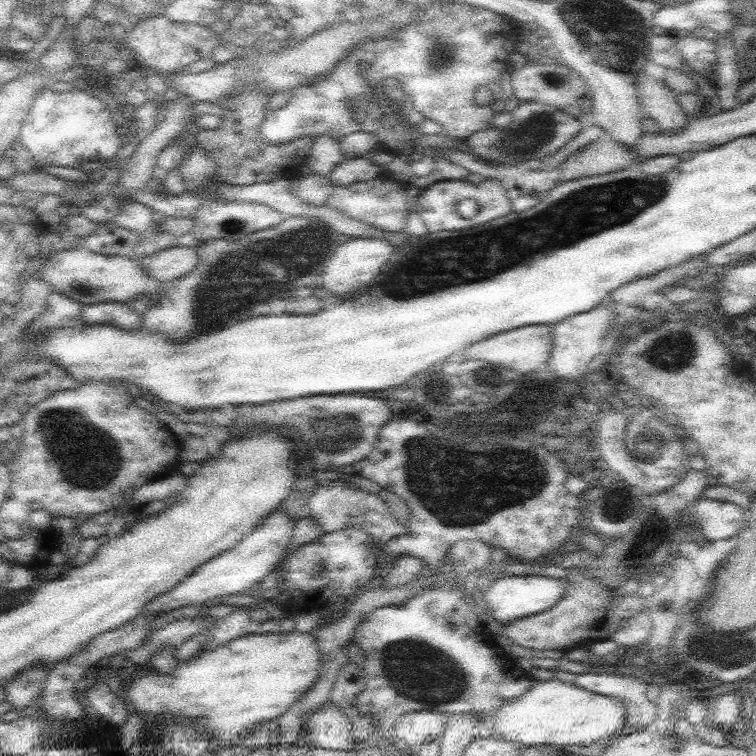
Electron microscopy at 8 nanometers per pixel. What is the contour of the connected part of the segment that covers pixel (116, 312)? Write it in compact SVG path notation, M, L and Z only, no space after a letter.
M117 302L85 306L83 322L87 326L117 326L127 332L143 330L141 314L135 314L129 304L117 304Z

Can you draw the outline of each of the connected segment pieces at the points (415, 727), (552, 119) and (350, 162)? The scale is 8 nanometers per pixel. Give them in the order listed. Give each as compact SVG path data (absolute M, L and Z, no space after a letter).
M429 710L407 712L395 720L389 736L395 740L395 744L419 748L423 742L431 742L445 732L445 718L447 714Z
M539 102L517 104L517 108L511 108L511 114L513 114L513 122L503 130L489 126L481 132L473 132L465 140L465 150L469 150L479 160L509 168L509 164L515 162L521 164L521 162L529 162L529 158L543 158L545 154L557 154L565 144L573 142L579 130L585 128L583 120L575 120L571 114L565 114L563 110Z
M363 156L363 158L347 158L333 170L329 178L333 188L341 188L341 186L347 188L353 182L367 182L385 172L387 172L385 166L379 166L369 156Z

